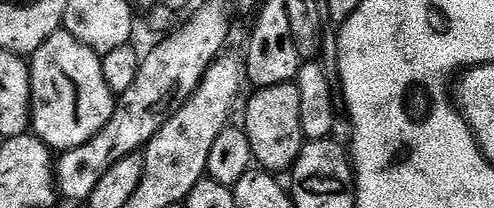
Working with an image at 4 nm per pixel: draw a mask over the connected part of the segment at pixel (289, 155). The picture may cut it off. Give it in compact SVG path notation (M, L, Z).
M296 83L258 88L252 94L254 96L245 104L243 127L251 142L256 167L270 174L288 173L307 142L303 134L303 118L299 118Z

